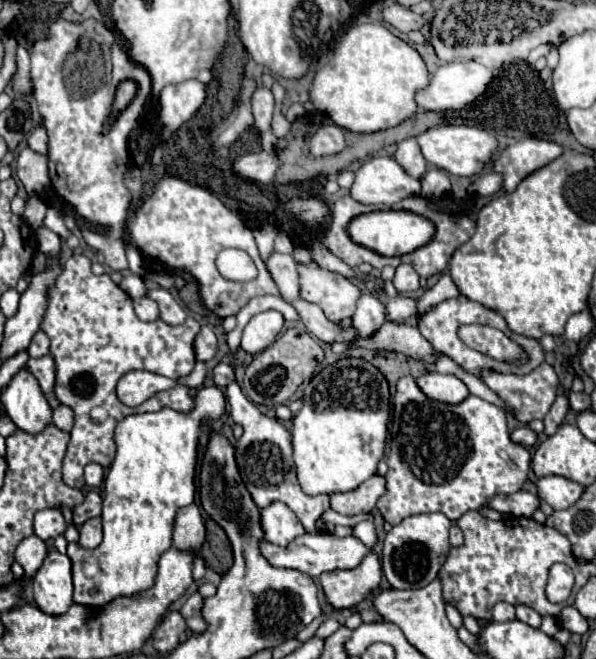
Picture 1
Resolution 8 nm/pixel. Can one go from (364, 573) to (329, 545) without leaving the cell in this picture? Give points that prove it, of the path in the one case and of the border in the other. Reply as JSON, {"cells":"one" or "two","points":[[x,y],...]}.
{"cells":"two","points":[[320,579],[320,577],[325,572],[340,569],[356,568],[361,563],[361,560],[371,550]]}

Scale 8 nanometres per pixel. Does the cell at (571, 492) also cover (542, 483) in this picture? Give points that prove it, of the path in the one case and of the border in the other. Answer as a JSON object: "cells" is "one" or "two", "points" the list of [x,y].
{"cells":"one","points":[[556,492]]}

